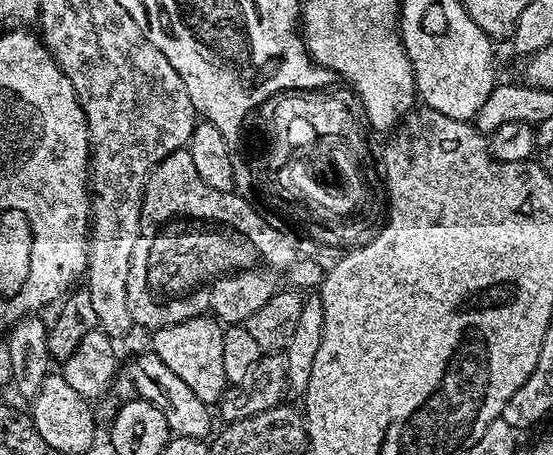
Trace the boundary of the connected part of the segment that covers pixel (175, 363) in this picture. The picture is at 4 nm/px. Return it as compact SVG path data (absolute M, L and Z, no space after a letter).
M207 315L193 317L184 323L169 325L163 329L153 330L149 348L169 367L182 382L186 384L192 395L204 404L213 406L222 398L222 393L227 387L224 375L224 335L223 326L215 318Z

